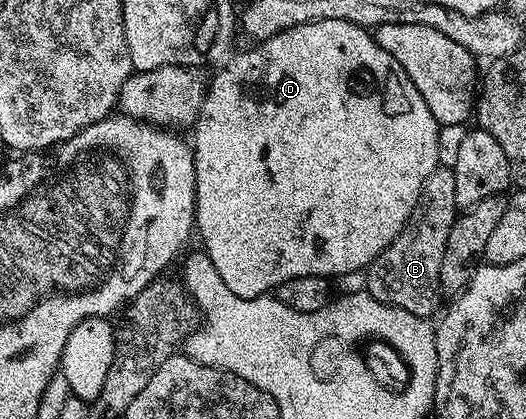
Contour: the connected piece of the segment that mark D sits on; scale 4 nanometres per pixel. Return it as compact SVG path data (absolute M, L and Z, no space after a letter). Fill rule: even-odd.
M310 22L306 26L294 26L274 34L274 38L248 46L245 52L233 51L228 59L215 69L208 80L208 93L198 114L194 131L190 136L196 158L196 223L195 231L208 253L218 278L234 290L234 294L249 300L255 296L267 296L282 282L290 278L302 278L309 274L346 276L349 272L363 273L367 265L394 242L410 218L422 186L430 174L440 167L441 126L435 120L426 101L414 86L409 74L398 64L393 54L387 53L367 28L359 28L350 22Z

